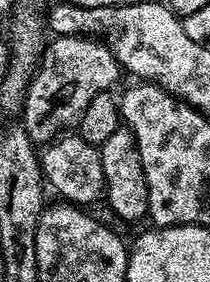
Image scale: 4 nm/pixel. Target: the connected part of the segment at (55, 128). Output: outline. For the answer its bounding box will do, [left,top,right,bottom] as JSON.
[22,36,122,143]

